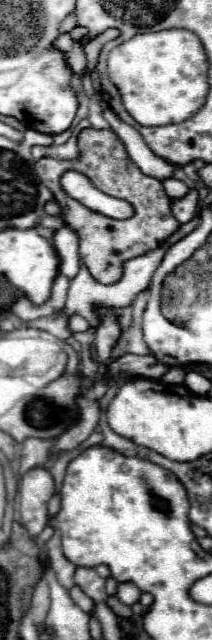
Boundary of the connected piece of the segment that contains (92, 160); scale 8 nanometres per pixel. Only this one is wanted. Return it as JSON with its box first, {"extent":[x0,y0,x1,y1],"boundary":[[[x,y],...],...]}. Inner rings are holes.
{"extent":[34,129,180,283],"boundary":[[[84,129],[78,137],[80,159],[78,161],[58,161],[58,159],[40,159],[34,163],[36,175],[54,191],[54,197],[60,205],[64,223],[76,231],[80,237],[80,259],[88,267],[90,275],[100,283],[116,283],[122,277],[122,267],[128,259],[146,255],[158,249],[172,233],[178,231],[180,223],[172,215],[172,201],[164,193],[164,187],[158,179],[144,175],[134,161],[128,157],[124,143],[112,129]],[[66,171],[78,171],[90,179],[90,183],[102,193],[124,199],[134,207],[134,217],[130,219],[110,219],[102,213],[86,209],[82,203],[70,199],[60,187],[60,175]]]}

